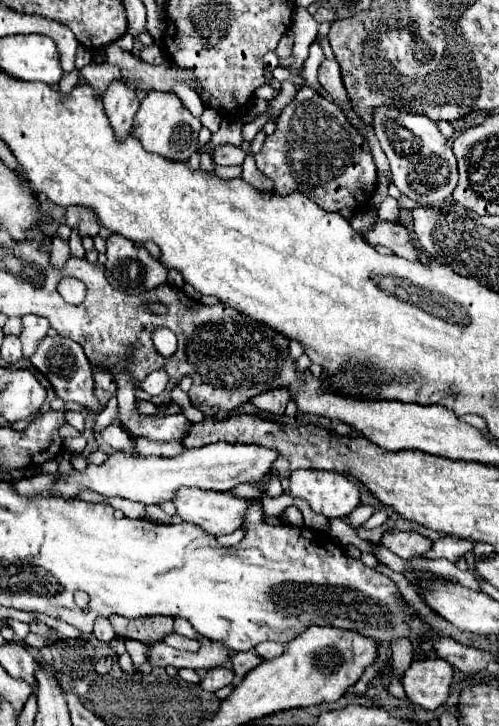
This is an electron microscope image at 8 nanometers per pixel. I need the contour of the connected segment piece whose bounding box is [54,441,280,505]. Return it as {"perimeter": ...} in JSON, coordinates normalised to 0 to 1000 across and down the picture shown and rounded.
{"perimeter":[[[433,607],[397,618],[369,618],[357,629],[341,632],[228,624],[204,640],[176,640],[168,649],[144,646],[140,652],[120,654],[108,665],[108,682],[144,690],[164,674],[176,674],[212,687],[244,685],[289,696],[313,696],[321,690],[349,690],[361,671],[401,671],[425,676],[465,676],[477,665],[513,665],[525,671],[525,660],[557,629],[561,624],[537,616],[453,607]]]}

